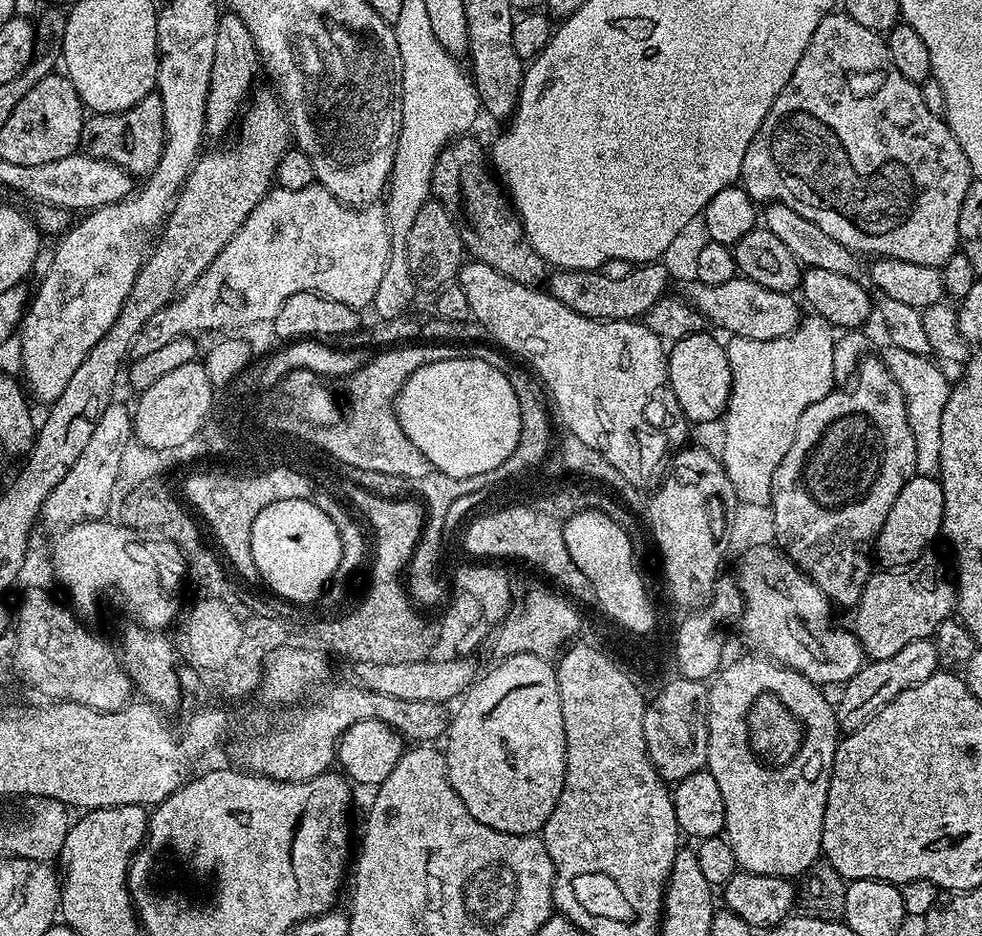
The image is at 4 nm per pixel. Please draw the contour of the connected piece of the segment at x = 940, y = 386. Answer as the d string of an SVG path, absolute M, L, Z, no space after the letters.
M893 346L888 350L888 353L883 353L882 359L906 398L906 414L916 443L917 473L921 476L936 476L942 462L942 410L946 410L952 384L944 377L943 370L939 368L941 365L935 359Z

